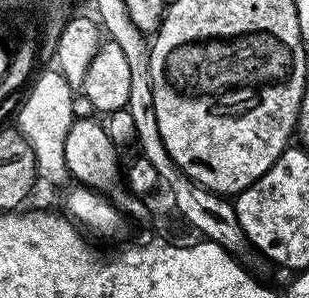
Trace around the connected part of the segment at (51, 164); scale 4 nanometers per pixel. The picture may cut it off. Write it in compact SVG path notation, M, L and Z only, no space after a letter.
M57 70L45 72L38 80L37 78L38 76L32 81L33 89L30 90L16 123L19 125L20 132L28 138L29 144L35 150L40 179L50 180L53 184L61 184L64 180L70 179L64 143L67 142L68 131L71 130L75 119L75 113L73 113L75 89Z

